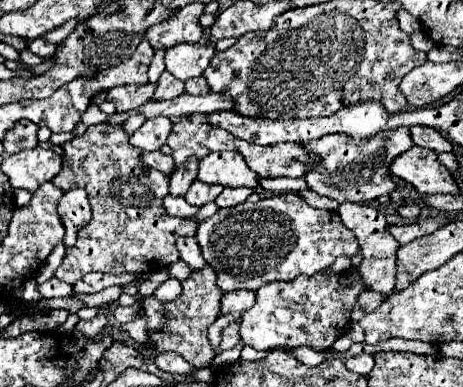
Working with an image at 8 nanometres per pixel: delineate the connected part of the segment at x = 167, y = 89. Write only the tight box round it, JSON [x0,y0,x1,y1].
[153,70,185,100]

